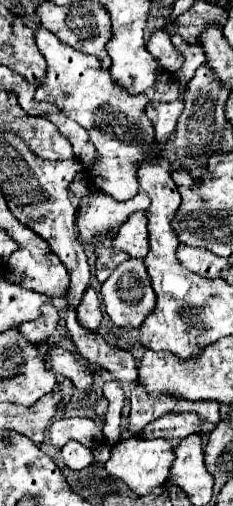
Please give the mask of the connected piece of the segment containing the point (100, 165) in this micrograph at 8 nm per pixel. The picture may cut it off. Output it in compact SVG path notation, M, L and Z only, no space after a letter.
M38 28L34 38L40 54L48 62L48 74L36 90L36 100L60 106L64 116L72 118L88 132L98 152L96 162L92 162L92 170L88 170L88 178L96 184L96 188L116 200L130 200L138 192L136 164L148 158L154 142L154 128L142 110L150 100L176 100L176 94L180 94L180 84L176 82L174 74L164 72L154 88L132 96L120 86L112 84L110 72L100 68L98 58L70 48L44 28Z

